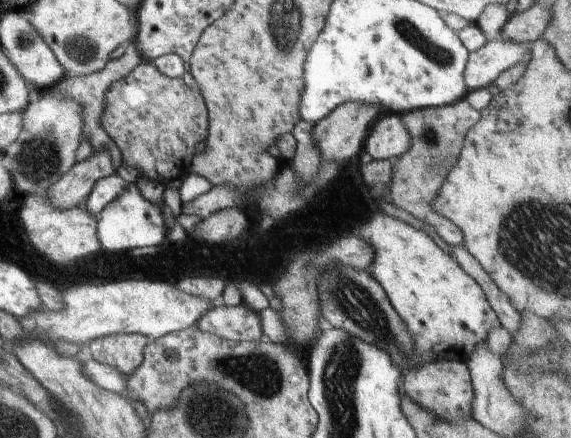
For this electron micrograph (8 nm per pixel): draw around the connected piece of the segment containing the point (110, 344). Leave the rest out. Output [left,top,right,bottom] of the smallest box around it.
[90,334,149,375]

